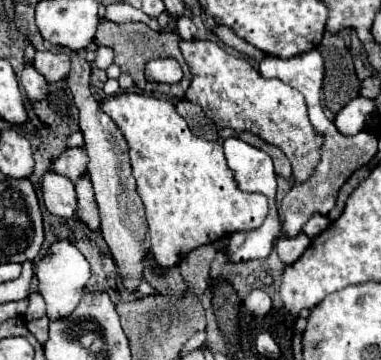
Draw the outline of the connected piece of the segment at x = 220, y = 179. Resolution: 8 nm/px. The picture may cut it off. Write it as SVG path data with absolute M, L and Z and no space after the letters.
M121 93L101 103L129 143L137 193L143 199L151 235L151 251L161 267L175 267L193 249L235 231L253 231L267 217L267 197L243 193L227 167L217 141L195 137L171 99Z

